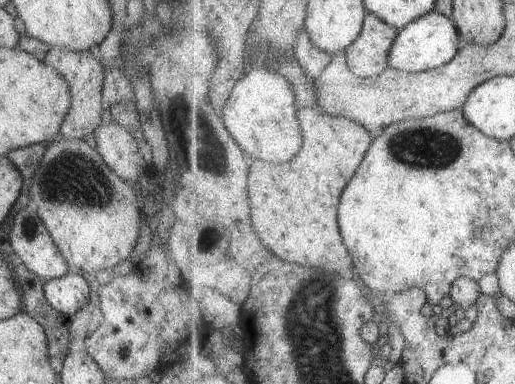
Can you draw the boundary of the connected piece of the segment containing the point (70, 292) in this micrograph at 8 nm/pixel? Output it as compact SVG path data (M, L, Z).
M77 272L47 280L42 285L46 302L59 313L75 315L77 310L89 305L88 277Z

